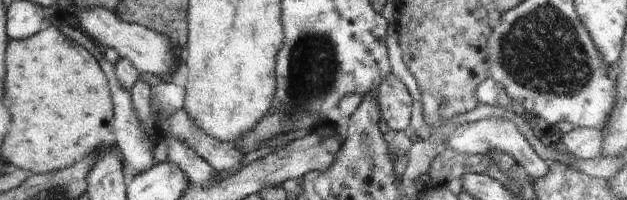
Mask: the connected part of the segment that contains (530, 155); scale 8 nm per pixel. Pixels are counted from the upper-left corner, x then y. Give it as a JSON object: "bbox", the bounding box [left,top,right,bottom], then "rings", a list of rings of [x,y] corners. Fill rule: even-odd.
{"bbox":[446,116,549,180],"rings":[[[490,116],[482,120],[474,121],[471,123],[464,123],[456,131],[452,137],[446,139],[448,147],[458,150],[458,152],[466,152],[470,155],[483,155],[489,154],[508,154],[516,160],[520,169],[531,179],[538,180],[542,176],[548,174],[549,162],[546,162],[538,156],[532,149],[532,146],[512,120],[499,116]]]}

